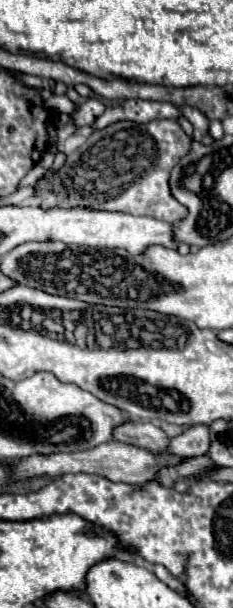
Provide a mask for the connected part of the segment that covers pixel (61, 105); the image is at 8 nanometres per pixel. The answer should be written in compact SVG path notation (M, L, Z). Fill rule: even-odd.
M52 94L45 103L50 110L67 113L68 115L75 110L75 104L66 95Z

